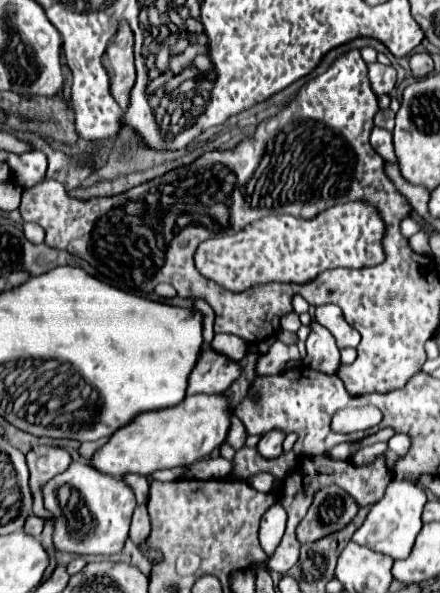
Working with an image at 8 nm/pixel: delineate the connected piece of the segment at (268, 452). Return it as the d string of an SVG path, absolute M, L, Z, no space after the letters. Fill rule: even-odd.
M266 433L266 437L260 439L258 443L258 451L264 459L278 459L282 455L282 441L284 441L284 433Z

